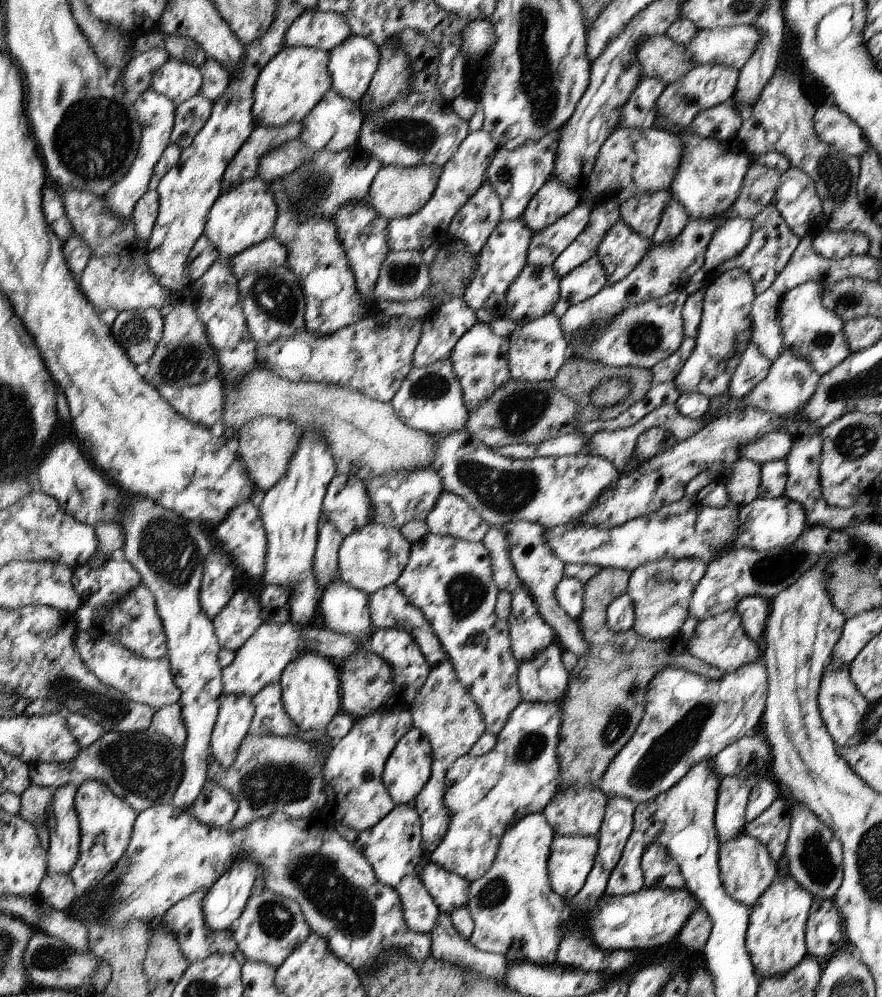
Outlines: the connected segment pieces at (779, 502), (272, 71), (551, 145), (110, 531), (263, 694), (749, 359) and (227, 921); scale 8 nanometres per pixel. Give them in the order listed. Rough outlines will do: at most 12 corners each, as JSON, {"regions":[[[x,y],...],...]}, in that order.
{"regions":[[[785,494],[739,505],[736,545],[768,552],[808,526]],[[288,47],[260,71],[257,126],[296,124],[332,89],[330,54]],[[560,132],[499,148],[485,182],[502,222],[520,218],[552,177]],[[98,522],[99,552],[86,564],[100,568],[122,549],[126,538],[119,523]],[[279,682],[254,695],[247,734],[298,736],[282,704]],[[750,340],[730,382],[741,399],[768,376],[772,362]],[[242,858],[202,900],[206,928],[231,930],[259,870]]]}

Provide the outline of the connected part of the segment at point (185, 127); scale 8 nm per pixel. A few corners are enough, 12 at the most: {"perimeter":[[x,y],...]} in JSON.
{"perimeter":[[201,92],[175,108],[171,143],[190,147],[211,118]]}

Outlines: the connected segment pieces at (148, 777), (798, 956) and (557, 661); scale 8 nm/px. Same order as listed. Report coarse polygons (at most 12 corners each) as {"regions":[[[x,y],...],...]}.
{"regions":[[[152,728],[110,731],[71,763],[42,788],[100,780],[137,813],[172,803],[183,748]],[[790,873],[756,900],[746,948],[760,980],[807,955],[814,897]],[[555,642],[517,666],[522,701],[564,700],[572,674]]]}

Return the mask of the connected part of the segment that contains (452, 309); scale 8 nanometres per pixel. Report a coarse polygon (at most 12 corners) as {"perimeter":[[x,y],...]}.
{"perimeter":[[463,297],[425,318],[414,367],[451,360],[476,323]]}

